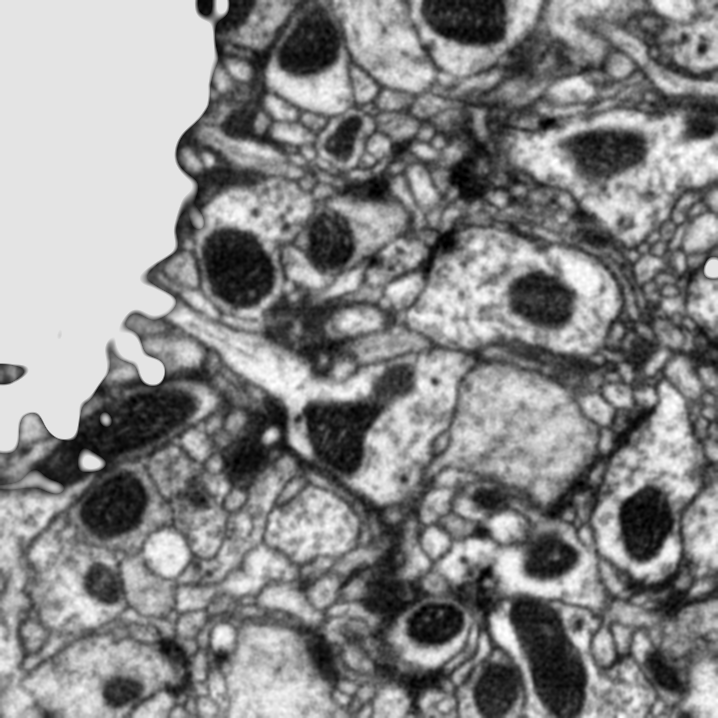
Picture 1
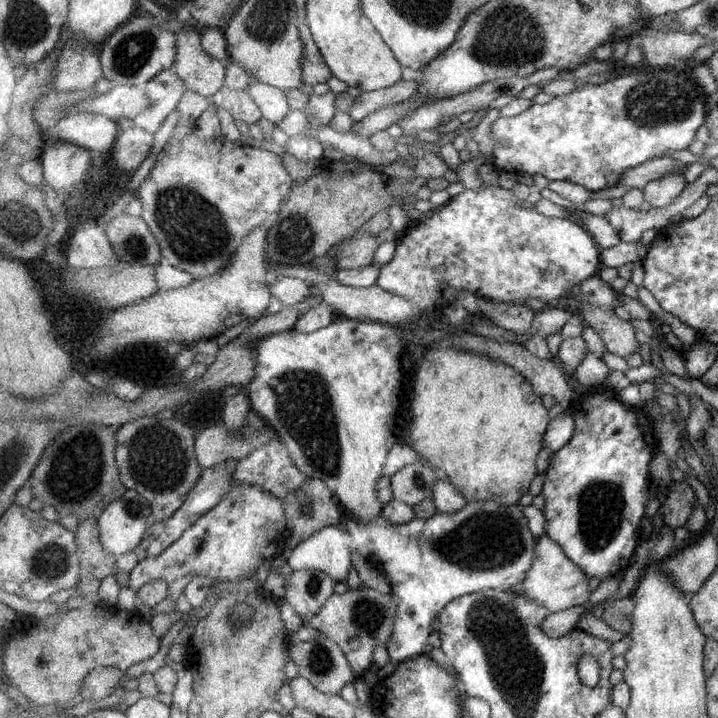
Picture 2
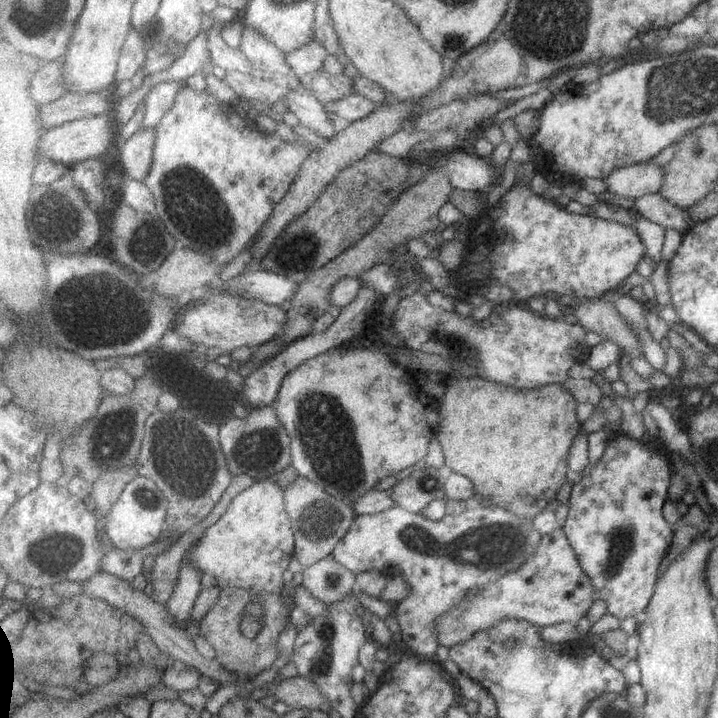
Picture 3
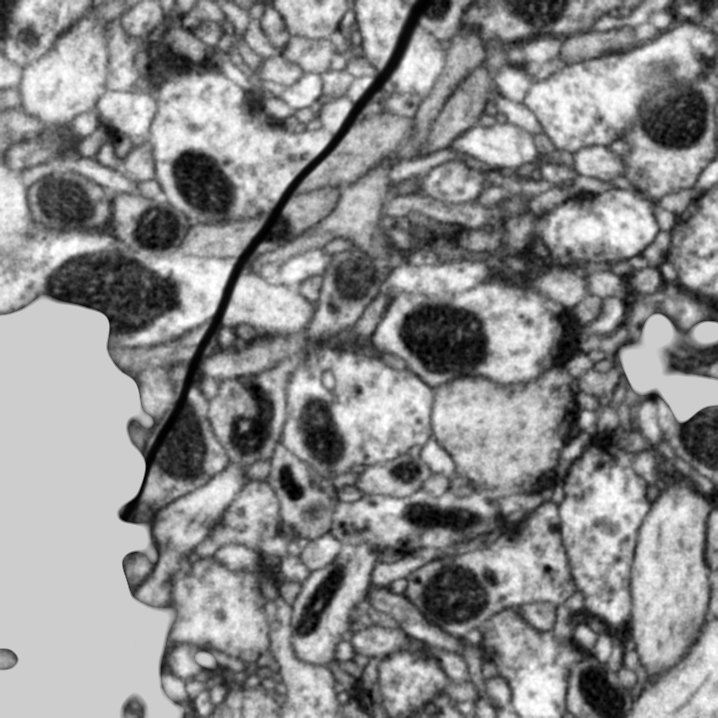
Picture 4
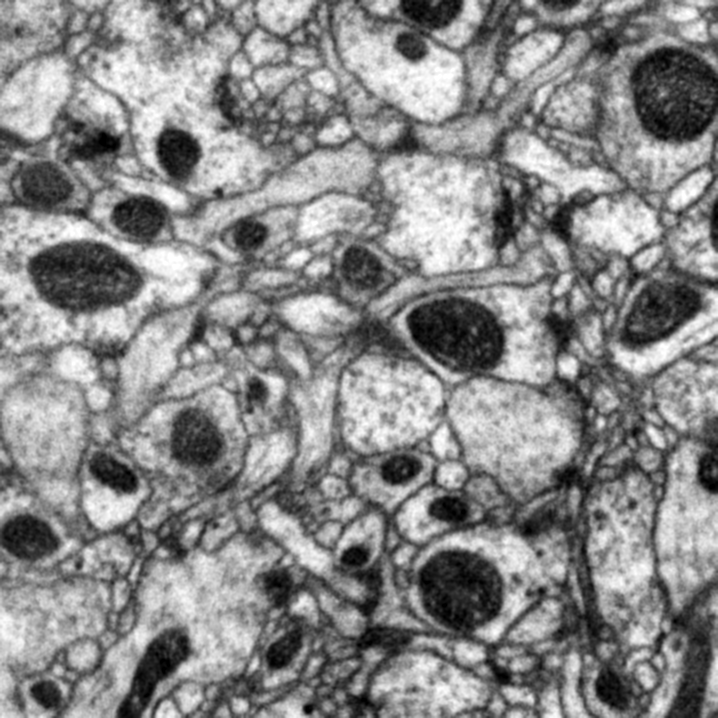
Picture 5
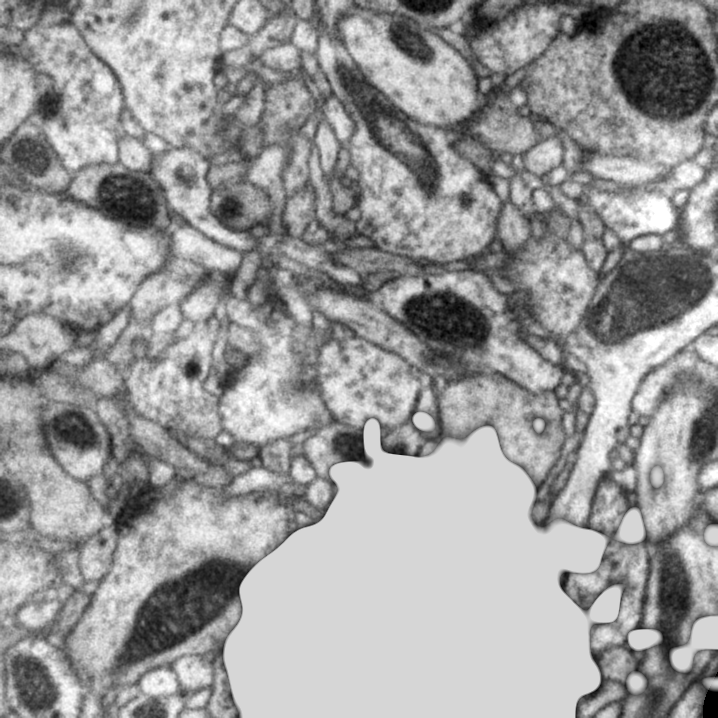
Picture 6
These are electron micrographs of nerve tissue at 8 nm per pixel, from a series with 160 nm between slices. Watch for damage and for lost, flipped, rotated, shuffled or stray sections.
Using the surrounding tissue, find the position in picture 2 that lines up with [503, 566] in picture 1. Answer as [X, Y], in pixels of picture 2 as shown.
[451, 553]

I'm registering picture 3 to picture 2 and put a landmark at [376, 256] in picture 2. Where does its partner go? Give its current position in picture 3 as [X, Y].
[395, 268]

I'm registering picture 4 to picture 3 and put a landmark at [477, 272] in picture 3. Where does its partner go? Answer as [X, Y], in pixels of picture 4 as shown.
[461, 250]

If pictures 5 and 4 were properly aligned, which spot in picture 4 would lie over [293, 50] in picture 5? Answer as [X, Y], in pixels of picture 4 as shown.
[315, 47]

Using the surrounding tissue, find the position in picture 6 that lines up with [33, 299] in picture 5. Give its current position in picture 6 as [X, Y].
[29, 283]

